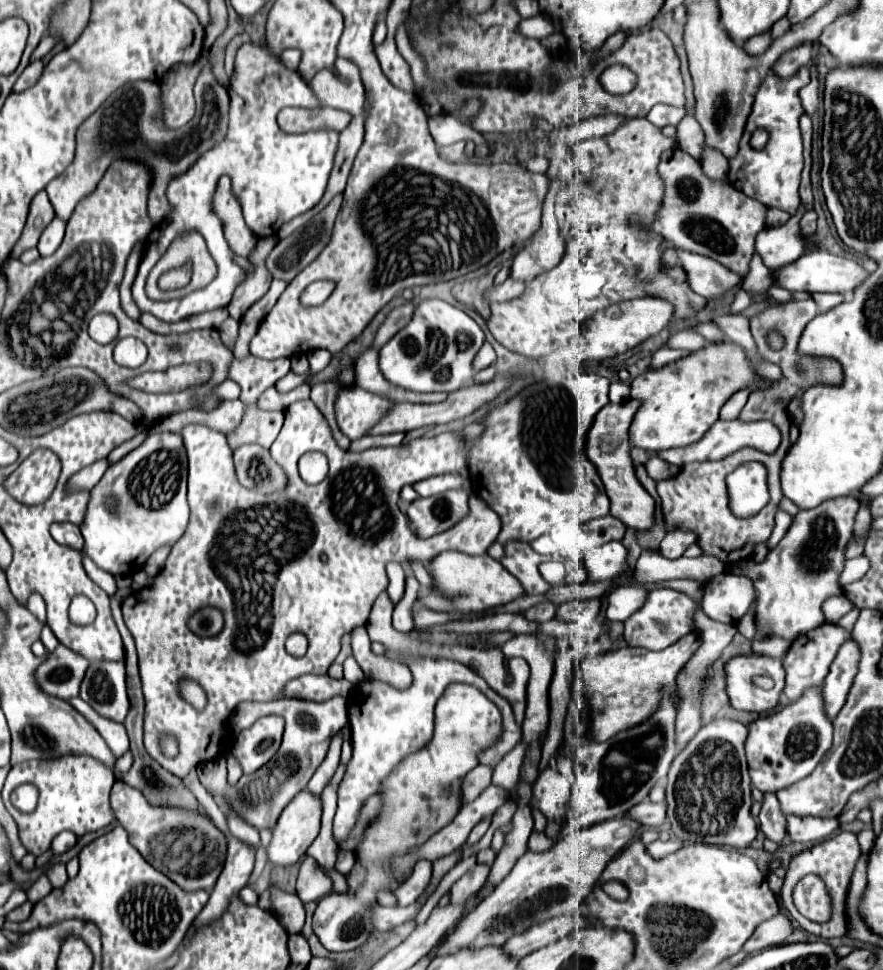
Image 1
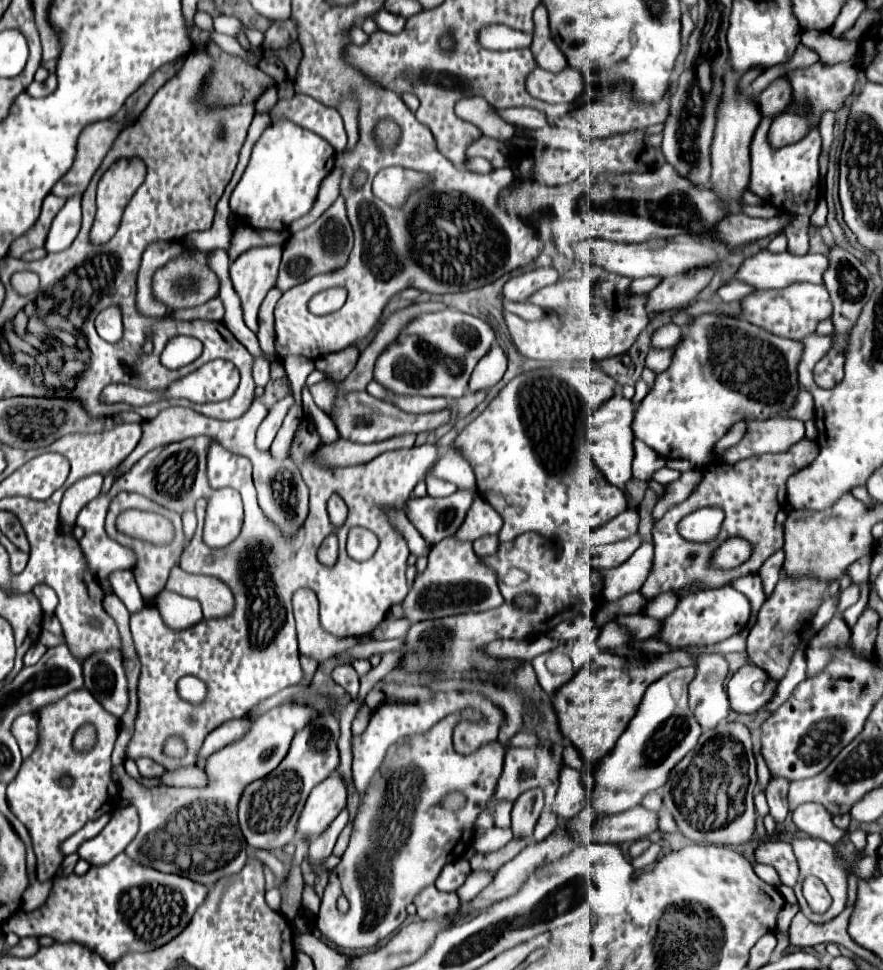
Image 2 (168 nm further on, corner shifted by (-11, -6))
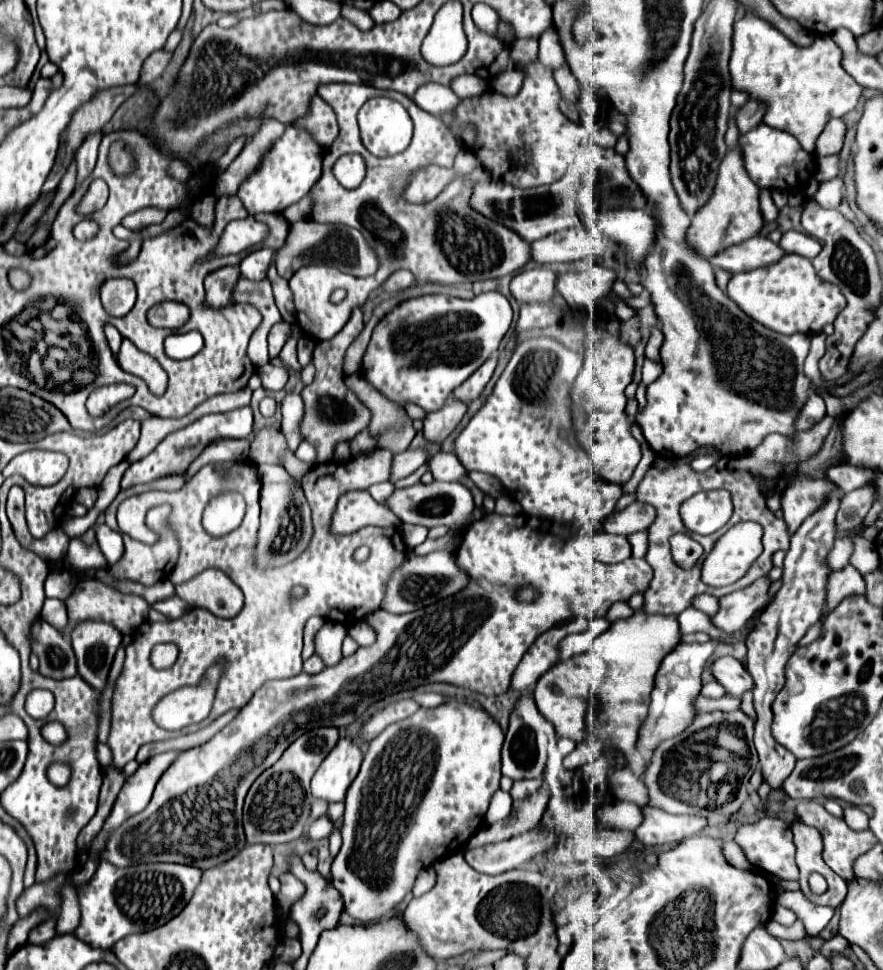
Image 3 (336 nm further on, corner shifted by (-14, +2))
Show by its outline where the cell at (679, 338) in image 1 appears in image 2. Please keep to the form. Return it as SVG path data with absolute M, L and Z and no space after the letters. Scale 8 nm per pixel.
M651 348L651 352L647 354L647 360L645 360L645 366L659 374L659 372L663 372L671 364L673 352L675 352L675 348L665 348L665 350Z

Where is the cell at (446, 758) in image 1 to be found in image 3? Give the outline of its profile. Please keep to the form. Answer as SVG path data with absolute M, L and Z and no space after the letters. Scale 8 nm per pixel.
M450 700L450 702L446 702L438 708L418 708L414 712L414 716L404 718L396 724L390 724L388 728L384 728L384 732L380 732L380 736L376 736L370 742L368 752L366 752L364 762L362 762L362 768L360 768L358 776L354 778L354 782L350 784L350 788L346 792L346 820L342 824L342 830L340 830L344 844L340 848L340 854L332 862L332 886L342 894L344 910L356 922L372 924L372 922L378 922L382 916L392 914L394 908L400 904L400 900L406 896L406 892L412 890L412 884L414 884L414 880L416 880L416 876L422 868L428 868L436 860L462 850L464 844L468 842L468 838L482 826L484 814L486 814L488 804L490 804L490 798L500 788L498 780L502 776L502 772L500 772L502 742L504 742L504 734L502 734L500 726L492 720L492 716L488 716L488 712L484 712L480 708L474 708L470 704L464 704L460 700Z

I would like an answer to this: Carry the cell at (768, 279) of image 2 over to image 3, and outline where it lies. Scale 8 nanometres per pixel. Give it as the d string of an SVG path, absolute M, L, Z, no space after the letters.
M756 236L756 238L724 248L716 256L712 256L708 262L714 268L722 268L734 274L734 272L746 272L760 266L768 266L780 260L780 256L784 256L784 250L778 244L774 244L766 236Z

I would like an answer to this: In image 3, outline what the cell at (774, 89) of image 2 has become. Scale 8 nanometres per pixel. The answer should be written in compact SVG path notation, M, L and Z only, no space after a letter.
M748 100L736 114L734 114L734 120L736 120L736 126L738 126L738 132L740 136L750 132L752 128L756 128L756 124L762 122L762 116L764 116L764 104L756 102L756 100Z

